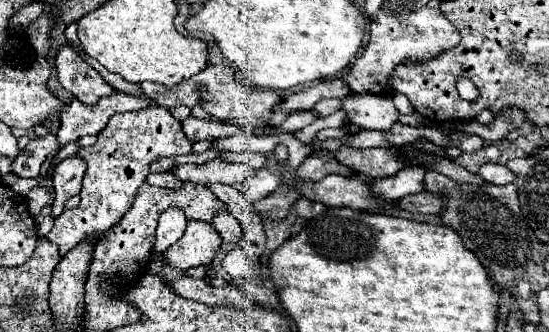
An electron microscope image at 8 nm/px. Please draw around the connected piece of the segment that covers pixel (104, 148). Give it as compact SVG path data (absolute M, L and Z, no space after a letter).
M151 104L139 112L115 114L107 128L99 132L97 144L79 150L79 156L87 160L87 176L83 178L83 190L79 194L81 204L75 210L63 210L47 238L57 244L59 254L65 256L77 244L107 232L131 208L137 188L143 186L149 176L149 166L161 156L191 154L191 146L181 124L163 106Z

